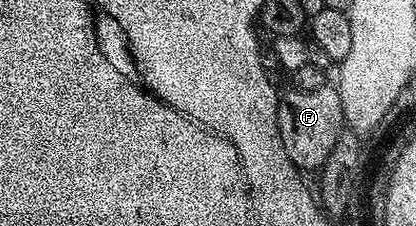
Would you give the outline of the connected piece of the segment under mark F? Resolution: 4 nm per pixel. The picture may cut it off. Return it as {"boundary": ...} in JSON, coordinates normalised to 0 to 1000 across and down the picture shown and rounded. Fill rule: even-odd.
{"boundary":[[[776,385],[760,403],[704,403],[675,416],[663,465],[668,593],[692,668],[692,704],[719,757],[772,752],[781,708],[798,686],[800,650],[827,588],[817,420],[810,389]]]}

